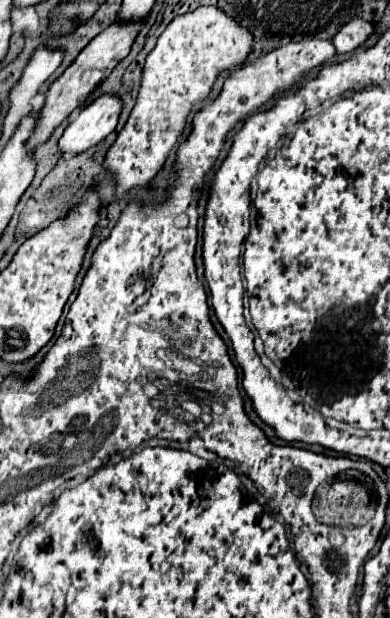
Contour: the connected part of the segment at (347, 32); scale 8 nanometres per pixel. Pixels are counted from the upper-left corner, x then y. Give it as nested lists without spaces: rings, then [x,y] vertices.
[[[353,18],[353,22],[347,22],[345,26],[341,26],[341,30],[335,34],[335,38],[331,40],[337,52],[353,52],[357,50],[373,32],[373,24],[361,20],[361,18]]]

